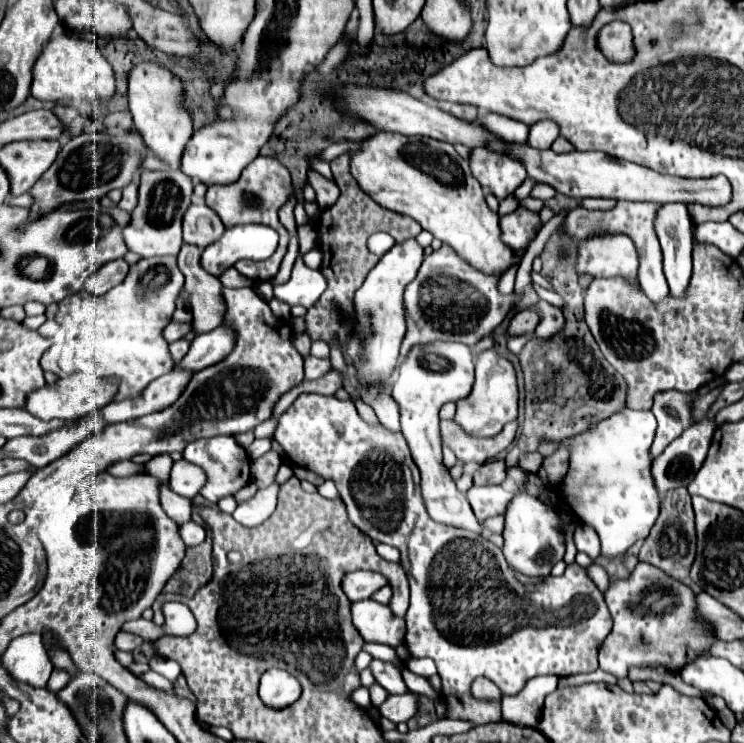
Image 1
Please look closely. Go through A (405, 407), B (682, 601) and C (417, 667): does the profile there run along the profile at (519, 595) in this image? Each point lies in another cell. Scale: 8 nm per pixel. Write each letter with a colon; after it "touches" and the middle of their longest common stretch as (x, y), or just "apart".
A: touches (423, 496)
B: touches (609, 632)
C: touches (427, 657)

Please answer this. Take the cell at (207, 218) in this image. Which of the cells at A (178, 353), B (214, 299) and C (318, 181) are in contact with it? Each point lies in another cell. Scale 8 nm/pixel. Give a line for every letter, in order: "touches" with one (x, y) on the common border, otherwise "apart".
A: apart
B: touches (193, 245)
C: apart

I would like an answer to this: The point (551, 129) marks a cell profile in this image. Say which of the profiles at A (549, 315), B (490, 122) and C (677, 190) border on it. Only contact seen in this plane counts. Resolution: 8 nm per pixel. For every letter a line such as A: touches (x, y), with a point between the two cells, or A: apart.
A: apart
B: touches (528, 135)
C: touches (537, 149)

